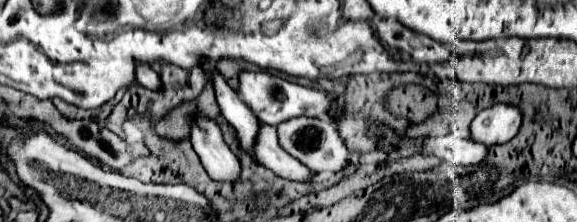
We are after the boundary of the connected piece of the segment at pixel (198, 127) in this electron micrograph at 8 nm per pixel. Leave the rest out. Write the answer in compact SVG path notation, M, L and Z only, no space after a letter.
M196 115L194 123L192 123L190 141L192 141L192 147L198 153L204 169L208 171L208 175L214 181L234 185L240 179L240 171L242 171L240 161L232 153L232 149L224 143L216 121L212 121L204 115Z

